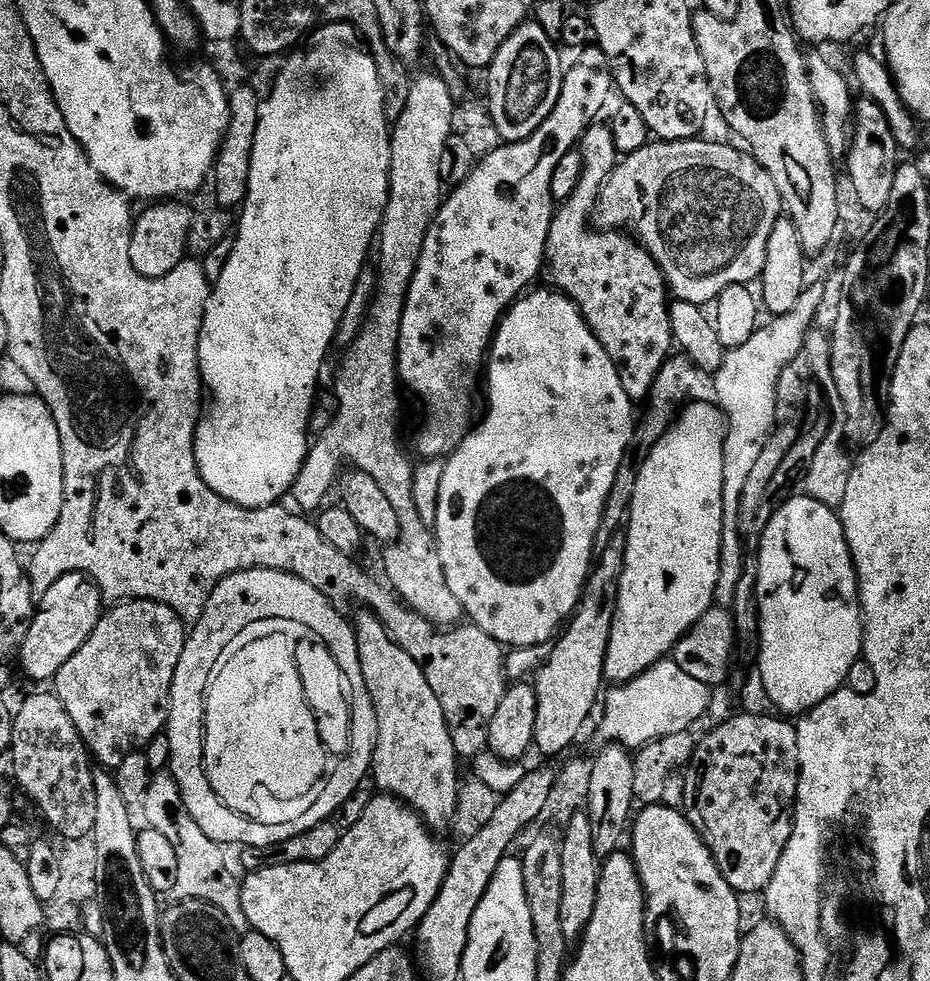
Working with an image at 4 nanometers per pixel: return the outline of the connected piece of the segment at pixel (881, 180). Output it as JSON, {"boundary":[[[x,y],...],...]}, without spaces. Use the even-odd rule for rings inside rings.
{"boundary":[[[860,98],[854,104],[854,123],[850,128],[850,147],[846,153],[848,180],[856,200],[871,214],[879,214],[890,202],[894,190],[894,174],[900,169],[902,151],[894,140],[893,131],[882,107],[870,99]]]}

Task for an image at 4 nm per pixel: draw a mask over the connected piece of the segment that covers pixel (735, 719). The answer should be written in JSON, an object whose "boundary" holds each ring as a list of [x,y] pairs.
{"boundary":[[[730,715],[697,739],[693,756],[682,772],[682,811],[707,844],[712,860],[718,866],[722,878],[730,882],[732,889],[737,894],[760,894],[770,886],[770,878],[774,878],[774,870],[778,870],[778,858],[782,856],[782,850],[786,848],[786,842],[790,840],[792,833],[800,777],[798,740],[795,723],[779,715],[739,715]]]}

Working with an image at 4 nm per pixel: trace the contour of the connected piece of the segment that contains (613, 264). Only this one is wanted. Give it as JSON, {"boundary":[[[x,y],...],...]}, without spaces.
{"boundary":[[[597,122],[588,128],[578,145],[582,160],[581,178],[577,189],[570,194],[568,200],[555,209],[550,234],[546,238],[542,280],[548,283],[545,285],[549,289],[561,292],[576,304],[576,309],[584,315],[584,321],[588,323],[594,338],[602,342],[606,354],[610,354],[616,364],[628,397],[633,402],[647,401],[652,395],[652,387],[658,374],[674,352],[672,323],[668,313],[670,289],[662,270],[656,265],[656,259],[649,254],[643,243],[637,242],[623,231],[597,230],[590,223],[596,211],[596,200],[600,191],[618,163],[618,153],[612,145],[612,129],[605,125],[603,128],[602,125],[603,123]]]}

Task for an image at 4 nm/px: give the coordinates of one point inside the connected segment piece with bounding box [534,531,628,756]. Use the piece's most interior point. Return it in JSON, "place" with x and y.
{"place":[566,687]}

